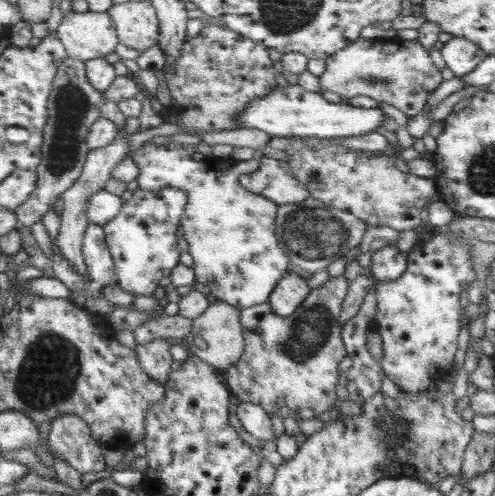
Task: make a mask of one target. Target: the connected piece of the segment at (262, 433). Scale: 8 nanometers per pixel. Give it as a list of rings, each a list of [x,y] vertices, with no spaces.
[[[235,401],[235,414],[243,430],[253,438],[259,439],[261,443],[265,440],[275,440],[271,428],[270,415],[259,405],[245,401]]]

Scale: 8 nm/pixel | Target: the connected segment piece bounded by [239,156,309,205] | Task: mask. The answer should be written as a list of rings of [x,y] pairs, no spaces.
[[[262,156],[258,160],[258,167],[251,174],[239,176],[240,184],[253,194],[264,196],[267,200],[272,200],[276,205],[286,205],[300,203],[309,197],[308,190],[301,184],[290,171],[289,165],[285,161],[276,160]]]

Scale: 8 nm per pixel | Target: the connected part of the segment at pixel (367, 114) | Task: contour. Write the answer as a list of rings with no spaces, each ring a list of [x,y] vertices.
[[[299,85],[275,87],[271,92],[249,103],[245,112],[237,118],[241,128],[251,128],[274,137],[313,137],[318,139],[344,139],[376,132],[382,126],[384,116],[379,108],[355,108],[347,103],[331,103],[320,93],[309,92]]]

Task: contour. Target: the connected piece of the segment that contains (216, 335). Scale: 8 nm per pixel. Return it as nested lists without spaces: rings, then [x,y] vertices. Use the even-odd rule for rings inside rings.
[[[223,301],[209,303],[205,311],[192,319],[189,332],[185,335],[187,348],[208,365],[224,372],[233,366],[244,352],[243,330],[240,328],[240,311]]]

